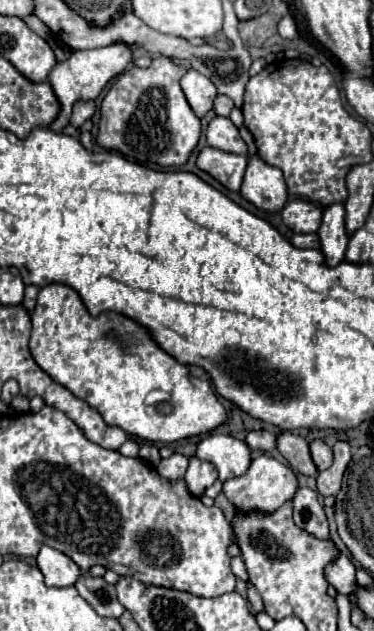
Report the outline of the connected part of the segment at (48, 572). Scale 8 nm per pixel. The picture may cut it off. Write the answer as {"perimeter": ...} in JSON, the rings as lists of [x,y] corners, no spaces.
{"perimeter":[[[42,547],[36,561],[40,571],[44,573],[48,587],[72,587],[82,573],[80,567],[68,555],[52,547]]]}

